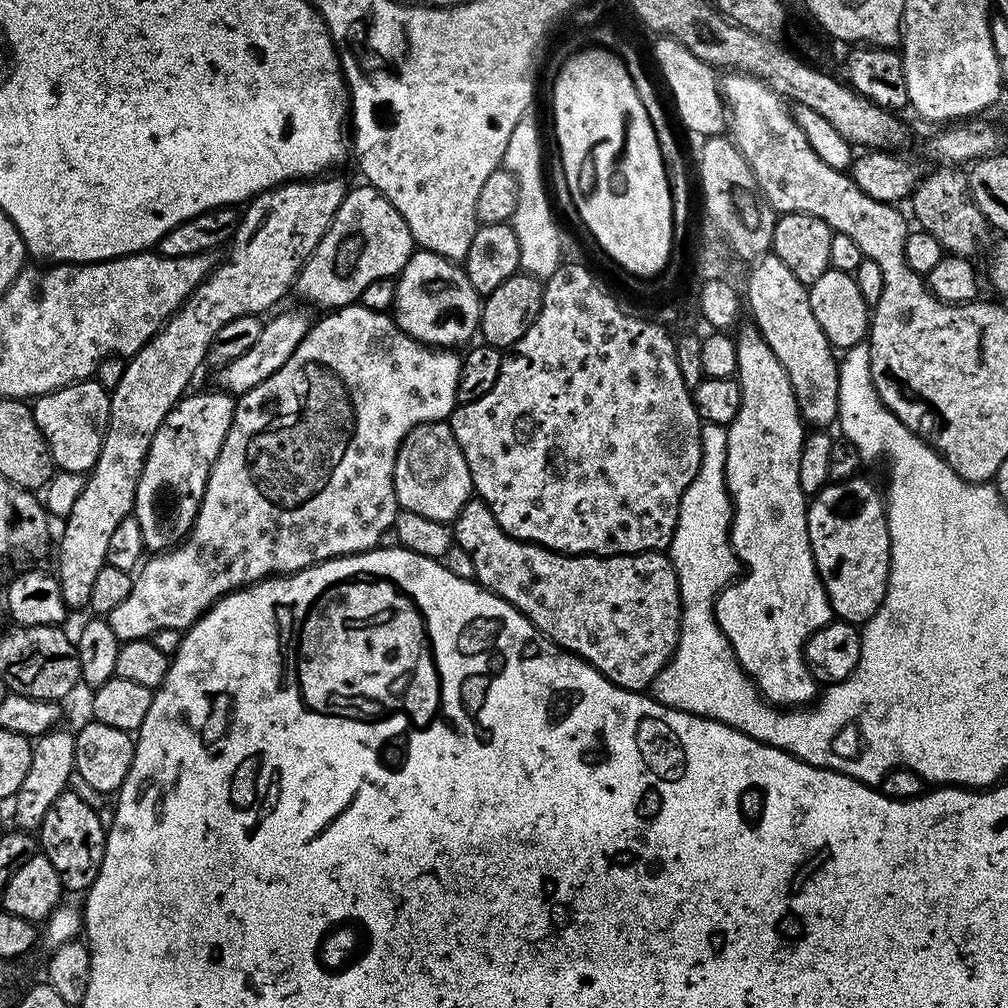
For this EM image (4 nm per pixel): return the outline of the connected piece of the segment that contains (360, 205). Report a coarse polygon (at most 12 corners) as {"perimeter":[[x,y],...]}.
{"perimeter":[[374,187],[345,191],[294,292],[335,310],[396,278],[414,241]]}

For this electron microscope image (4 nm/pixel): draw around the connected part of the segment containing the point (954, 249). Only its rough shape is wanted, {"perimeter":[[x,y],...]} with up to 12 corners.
{"perimeter":[[936,166],[910,196],[945,253],[975,257],[990,233],[967,171]]}

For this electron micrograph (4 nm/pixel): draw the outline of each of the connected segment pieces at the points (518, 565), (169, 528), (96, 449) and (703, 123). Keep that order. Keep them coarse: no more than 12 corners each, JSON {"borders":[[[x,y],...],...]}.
{"borders":[[[468,500],[481,588],[611,684],[651,689],[680,633],[663,551],[570,556]],[[180,399],[138,478],[134,515],[149,553],[196,521],[236,400]],[[95,378],[31,401],[52,463],[87,474],[112,401]],[[661,35],[656,64],[680,120],[700,138],[726,128],[713,65]]]}

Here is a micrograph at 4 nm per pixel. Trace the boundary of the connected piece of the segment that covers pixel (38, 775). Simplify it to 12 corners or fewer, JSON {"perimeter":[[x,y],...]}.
{"perimeter":[[75,735],[35,737],[11,801],[15,827],[35,833],[68,788]]}

